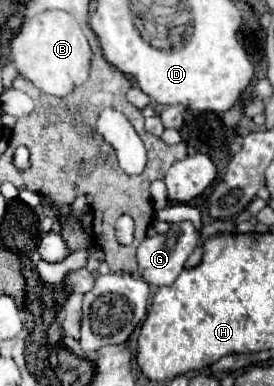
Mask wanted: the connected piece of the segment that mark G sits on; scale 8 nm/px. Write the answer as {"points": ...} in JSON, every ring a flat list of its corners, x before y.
{"points":[[187,222,173,224,171,234,165,232,165,234,145,238,137,248,139,276,151,286,171,286,177,280,177,276,183,272,185,262,189,254,195,250,195,246,197,246,197,230,193,228,193,224,187,224]]}

